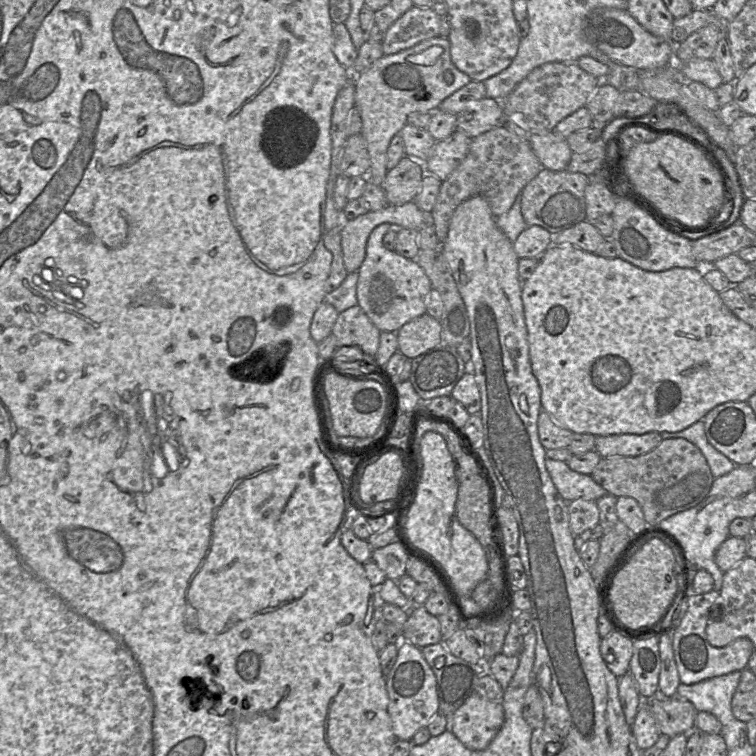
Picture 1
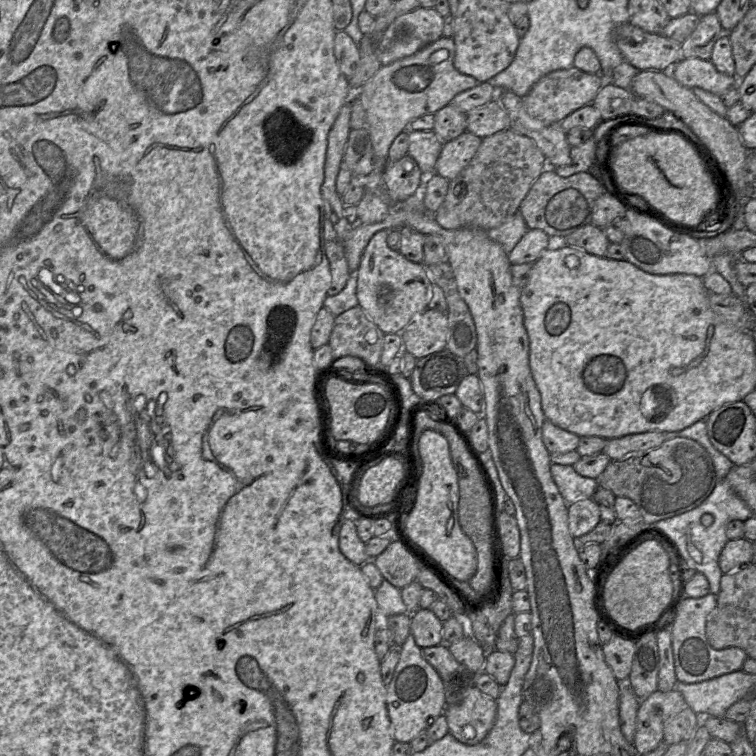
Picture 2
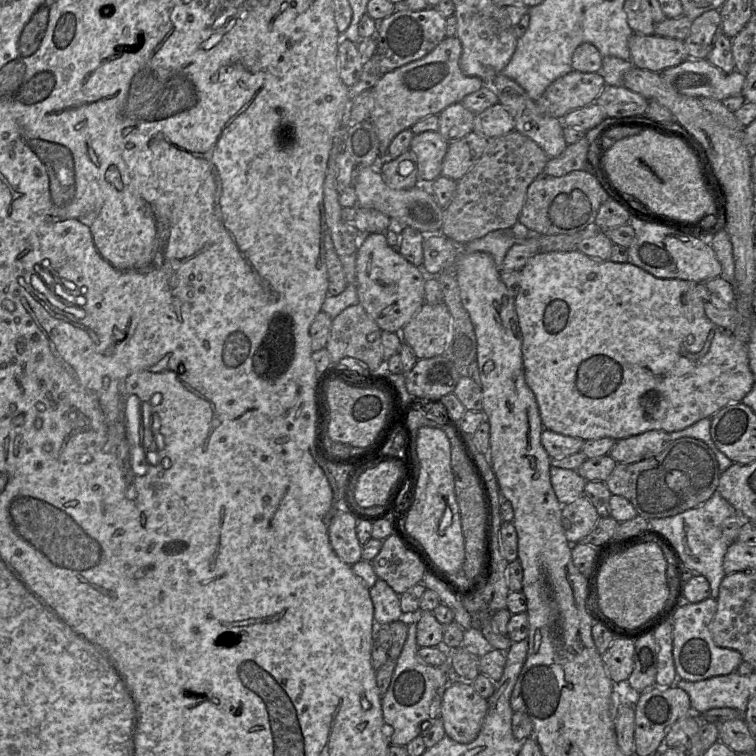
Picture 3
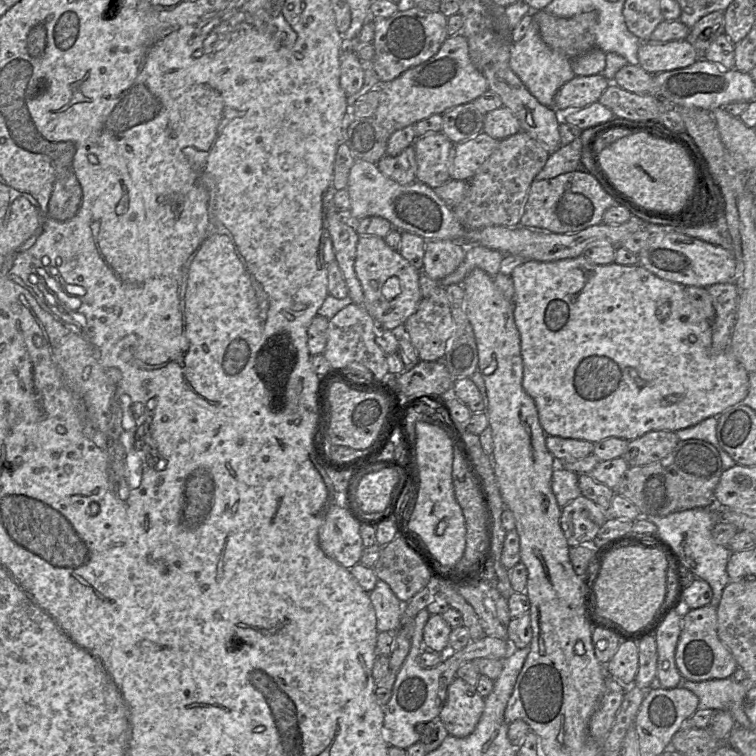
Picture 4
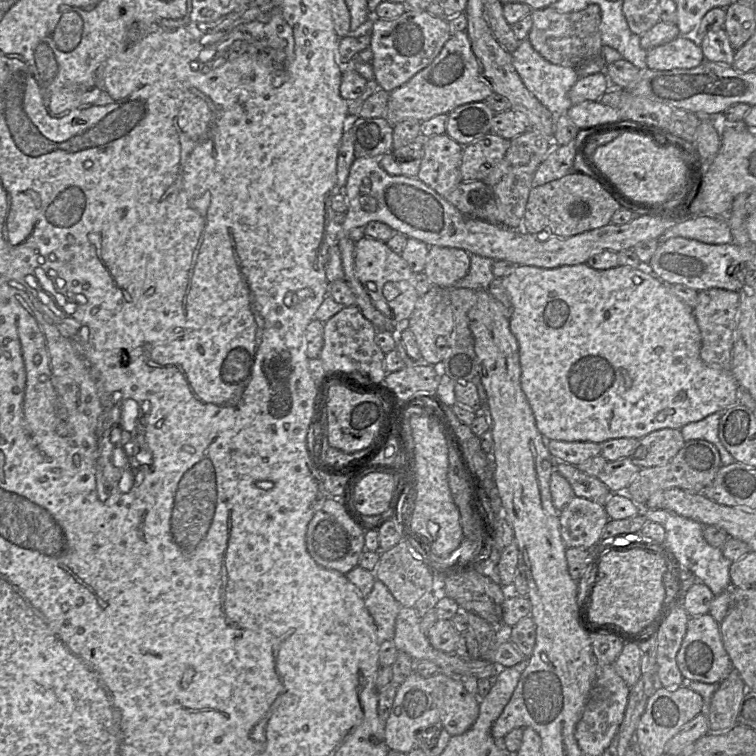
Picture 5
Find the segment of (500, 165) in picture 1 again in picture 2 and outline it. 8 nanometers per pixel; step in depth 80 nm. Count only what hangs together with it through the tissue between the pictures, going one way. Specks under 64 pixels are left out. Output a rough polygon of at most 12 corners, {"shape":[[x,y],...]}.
{"shape":[[506,129],[482,138],[433,214],[444,229],[501,226],[547,167]]}

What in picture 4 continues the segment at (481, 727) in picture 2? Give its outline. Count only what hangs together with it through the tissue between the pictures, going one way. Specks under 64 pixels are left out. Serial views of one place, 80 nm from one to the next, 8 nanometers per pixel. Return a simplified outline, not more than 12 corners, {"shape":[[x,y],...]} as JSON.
{"shape":[[455,677],[439,719],[448,735],[469,736],[484,698]]}

